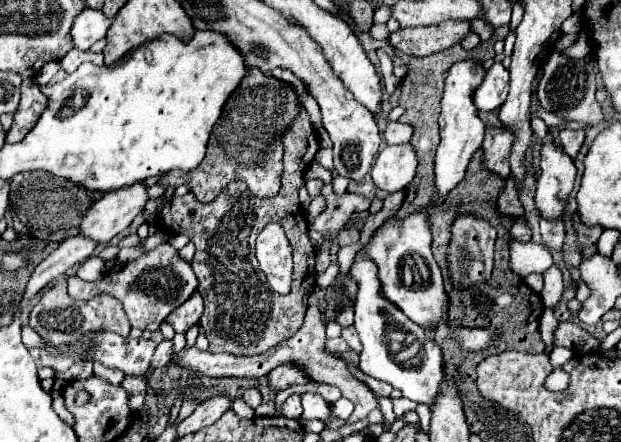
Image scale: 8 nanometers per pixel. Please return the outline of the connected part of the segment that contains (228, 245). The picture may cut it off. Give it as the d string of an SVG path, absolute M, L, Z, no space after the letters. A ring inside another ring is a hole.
M306 109L300 111L300 117L290 125L290 129L282 135L282 143L286 147L284 151L284 173L282 173L282 189L272 199L260 199L250 193L244 195L244 183L230 183L212 203L198 203L192 193L186 193L182 197L172 197L164 203L164 209L160 211L160 225L170 227L174 233L184 233L190 237L190 241L196 245L196 255L192 259L192 269L198 277L198 291L204 299L204 313L200 319L200 325L204 327L204 333L210 341L210 351L230 351L234 355L260 355L266 353L270 347L276 347L278 343L290 339L304 321L304 313L308 307L308 295L314 289L316 283L316 271L314 271L314 247L308 239L308 221L306 213L300 207L298 191L304 187L304 171L310 161L314 161L320 145L318 135L310 123L310 117ZM270 221L276 221L286 231L290 245L294 247L294 277L292 277L292 289L288 295L276 295L268 283L266 277L254 257L254 241L258 233L268 225Z

